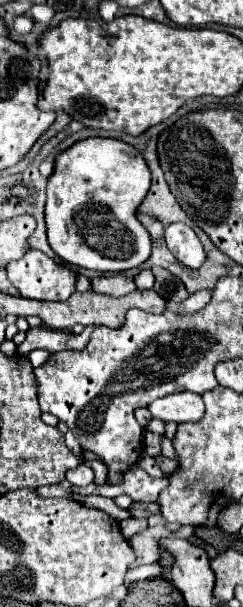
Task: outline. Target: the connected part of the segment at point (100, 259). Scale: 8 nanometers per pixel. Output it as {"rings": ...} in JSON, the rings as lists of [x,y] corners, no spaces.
{"rings":[[[85,138],[73,144],[71,148],[63,150],[61,154],[57,154],[55,170],[49,176],[47,184],[47,206],[45,206],[47,238],[53,252],[73,266],[97,272],[123,272],[143,264],[151,254],[151,240],[149,232],[135,218],[135,212],[143,202],[143,198],[147,196],[149,184],[151,172],[141,152],[137,152],[137,148],[133,148],[131,144],[125,144],[115,138]]]}

